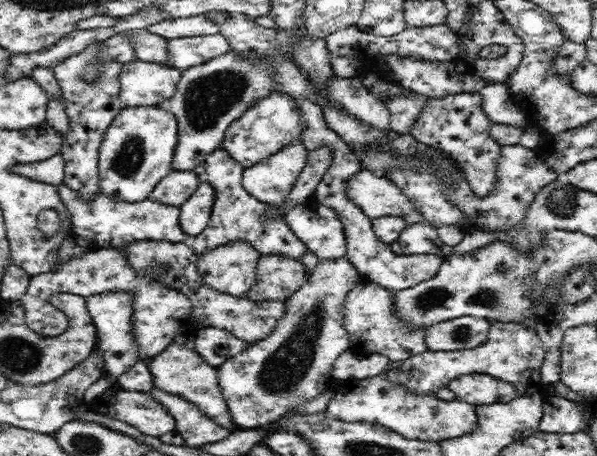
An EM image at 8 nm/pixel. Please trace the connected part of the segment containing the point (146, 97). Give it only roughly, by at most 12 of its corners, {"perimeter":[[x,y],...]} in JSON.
{"perimeter":[[132,61],[120,77],[127,106],[165,105],[182,71]]}

